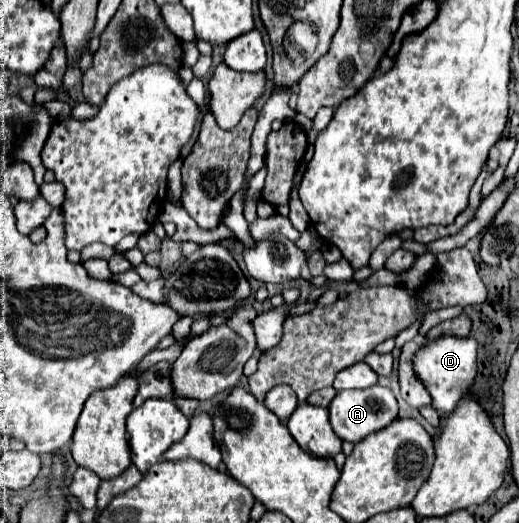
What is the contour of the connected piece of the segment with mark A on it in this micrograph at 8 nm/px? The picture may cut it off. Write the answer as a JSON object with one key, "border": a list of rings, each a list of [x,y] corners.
{"border":[[[372,385],[368,389],[348,389],[348,391],[338,391],[336,397],[332,399],[330,407],[330,425],[334,429],[334,433],[342,439],[342,441],[350,441],[350,443],[358,443],[362,441],[366,435],[384,429],[386,425],[390,425],[396,417],[398,417],[398,403],[394,399],[394,393],[388,387],[382,385]]]}

